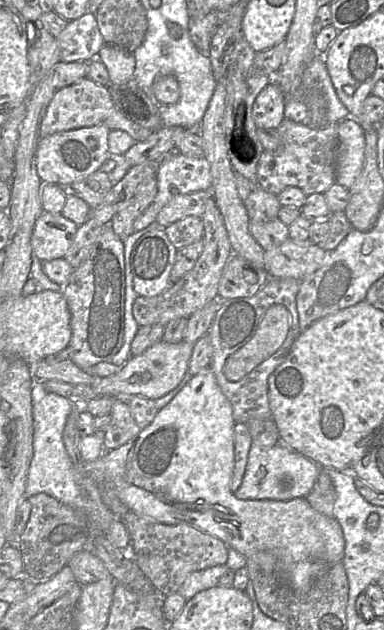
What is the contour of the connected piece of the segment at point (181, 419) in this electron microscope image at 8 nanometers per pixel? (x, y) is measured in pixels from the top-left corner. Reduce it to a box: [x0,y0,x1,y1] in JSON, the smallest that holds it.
[84,366,345,593]

